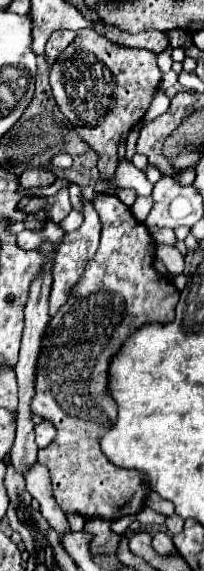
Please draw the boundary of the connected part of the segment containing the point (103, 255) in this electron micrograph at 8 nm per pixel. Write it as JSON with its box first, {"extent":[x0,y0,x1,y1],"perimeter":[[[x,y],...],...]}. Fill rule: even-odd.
{"extent":[30,193,180,521],"perimeter":[[[108,193],[96,195],[92,203],[102,221],[100,247],[88,261],[74,289],[70,289],[66,305],[62,305],[62,309],[50,319],[46,327],[46,333],[42,337],[42,353],[38,357],[38,381],[34,385],[38,393],[34,393],[30,409],[34,409],[34,415],[40,415],[56,427],[54,441],[48,447],[38,449],[38,461],[50,471],[54,499],[60,509],[76,511],[86,519],[100,517],[114,521],[124,515],[138,513],[144,507],[148,487],[142,483],[142,475],[138,471],[110,465],[110,461],[102,455],[100,437],[116,423],[116,403],[106,393],[106,371],[112,355],[118,353],[120,345],[130,337],[132,331],[148,323],[174,321],[174,307],[178,303],[180,291],[168,277],[160,275],[154,269],[156,241],[150,231],[146,231],[146,225],[132,215],[130,207],[126,207],[116,195]]]}

